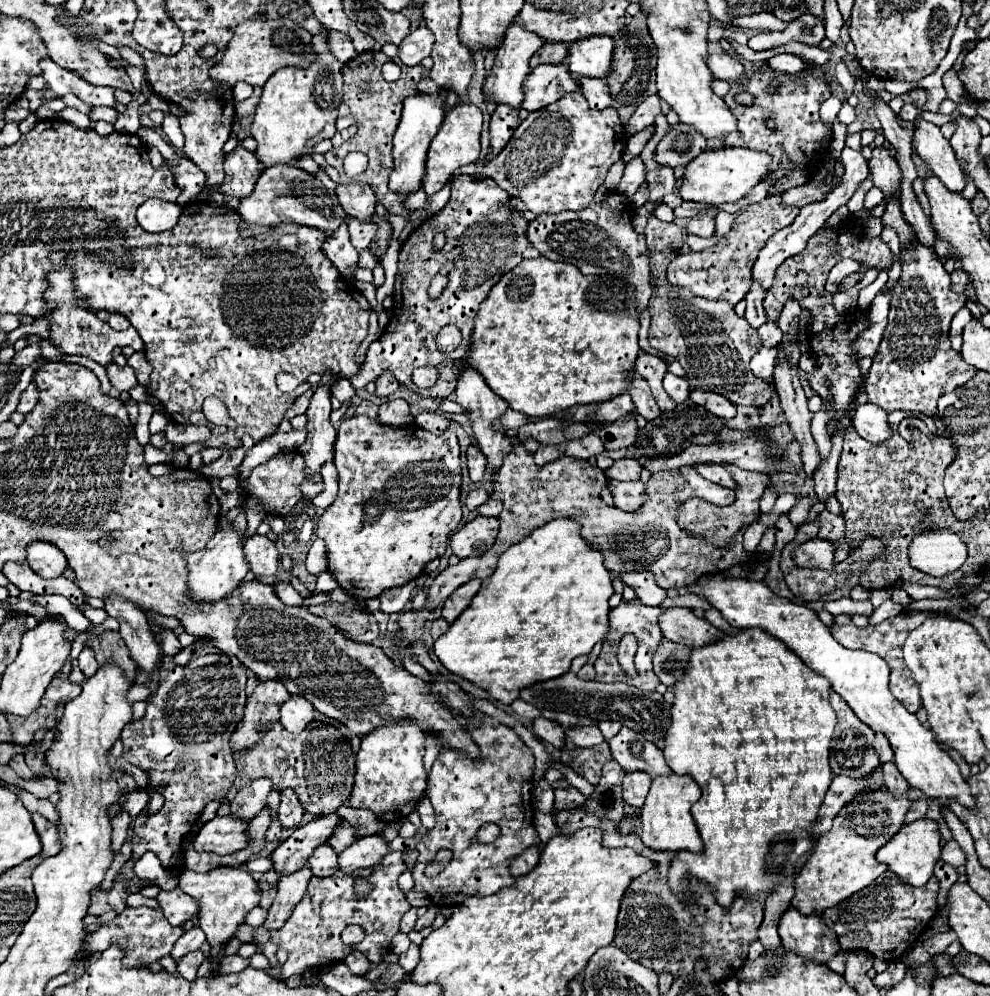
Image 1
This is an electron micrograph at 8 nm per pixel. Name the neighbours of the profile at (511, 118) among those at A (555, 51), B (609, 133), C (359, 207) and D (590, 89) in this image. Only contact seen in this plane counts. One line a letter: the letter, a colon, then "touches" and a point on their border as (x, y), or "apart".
A: apart
B: touches (507, 141)
C: apart
D: apart

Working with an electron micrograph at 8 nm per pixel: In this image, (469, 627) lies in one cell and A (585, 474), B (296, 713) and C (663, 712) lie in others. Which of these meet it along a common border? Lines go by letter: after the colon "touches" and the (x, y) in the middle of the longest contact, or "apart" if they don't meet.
A: touches (547, 523)
B: apart
C: touches (541, 681)

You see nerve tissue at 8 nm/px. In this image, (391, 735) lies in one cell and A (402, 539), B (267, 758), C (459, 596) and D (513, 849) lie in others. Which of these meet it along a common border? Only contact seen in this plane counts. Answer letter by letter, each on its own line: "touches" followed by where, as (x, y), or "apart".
A: apart
B: touches (354, 778)
C: apart
D: touches (425, 783)

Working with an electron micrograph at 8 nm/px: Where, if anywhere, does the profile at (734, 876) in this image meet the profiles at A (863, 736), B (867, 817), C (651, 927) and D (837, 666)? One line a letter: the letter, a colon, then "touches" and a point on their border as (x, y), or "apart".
A: touches (833, 732)
B: touches (814, 848)
C: touches (690, 883)
D: touches (812, 669)

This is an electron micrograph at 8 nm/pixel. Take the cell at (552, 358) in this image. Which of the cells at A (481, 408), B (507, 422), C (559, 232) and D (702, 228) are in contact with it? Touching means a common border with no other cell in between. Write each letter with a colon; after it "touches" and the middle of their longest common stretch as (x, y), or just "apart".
A: touches (486, 383)
B: touches (518, 411)
C: touches (598, 275)
D: apart

